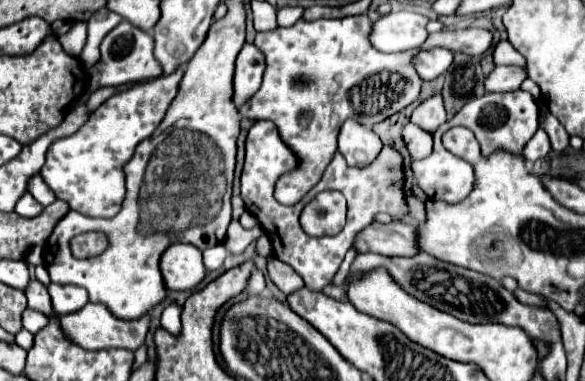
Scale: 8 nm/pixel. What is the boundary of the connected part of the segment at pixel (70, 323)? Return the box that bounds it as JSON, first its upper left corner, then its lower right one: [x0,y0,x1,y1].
[59,303,149,351]

